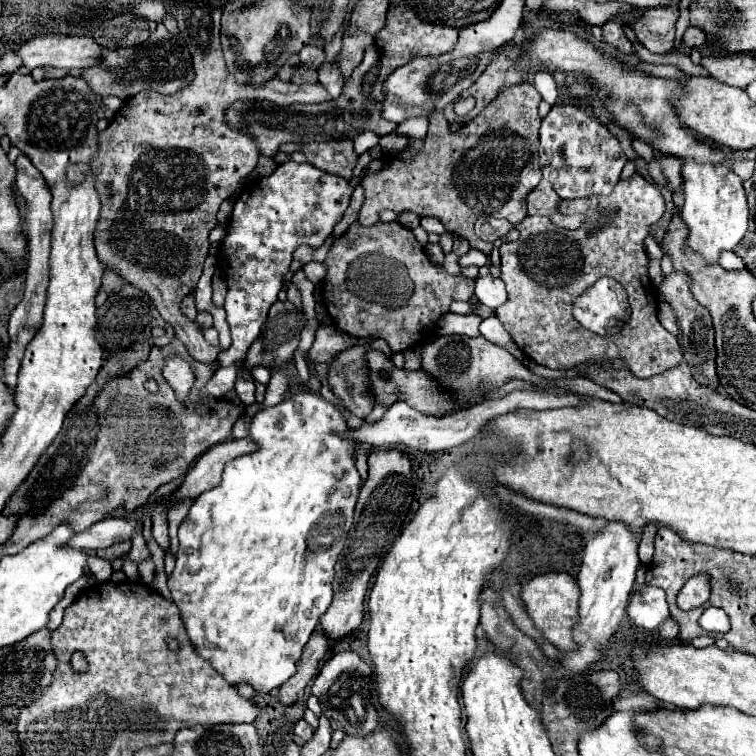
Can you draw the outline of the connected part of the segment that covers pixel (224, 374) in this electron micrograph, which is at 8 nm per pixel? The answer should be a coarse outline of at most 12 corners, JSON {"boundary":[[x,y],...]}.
{"boundary":[[219,366],[203,388],[203,400],[233,390],[237,366]]}

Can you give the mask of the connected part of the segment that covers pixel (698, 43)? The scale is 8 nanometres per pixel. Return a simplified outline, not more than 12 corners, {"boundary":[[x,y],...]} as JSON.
{"boundary":[[689,26],[683,42],[691,48],[707,44],[699,28]]}

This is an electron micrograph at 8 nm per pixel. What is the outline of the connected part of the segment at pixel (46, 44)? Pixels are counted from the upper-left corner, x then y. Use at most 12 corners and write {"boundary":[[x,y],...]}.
{"boundary":[[39,36],[19,56],[39,66],[85,70],[101,62],[89,36]]}

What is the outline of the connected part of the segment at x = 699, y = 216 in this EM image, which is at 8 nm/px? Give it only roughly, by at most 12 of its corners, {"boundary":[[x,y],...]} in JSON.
{"boundary":[[683,164],[687,246],[715,264],[747,232],[743,180]]}

